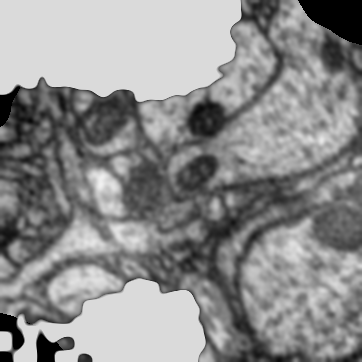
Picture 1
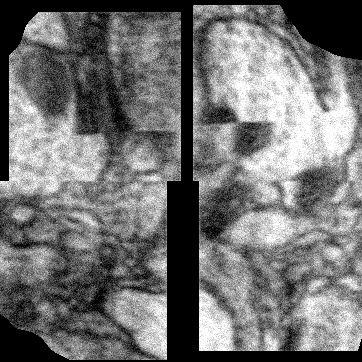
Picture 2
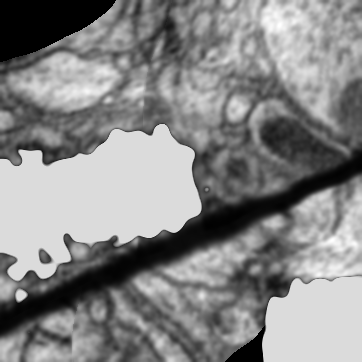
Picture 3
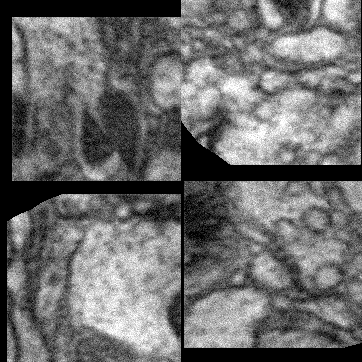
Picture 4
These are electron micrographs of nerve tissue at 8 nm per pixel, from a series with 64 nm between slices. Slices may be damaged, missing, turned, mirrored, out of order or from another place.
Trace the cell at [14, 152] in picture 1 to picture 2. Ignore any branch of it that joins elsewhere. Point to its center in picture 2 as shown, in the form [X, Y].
[335, 255]

